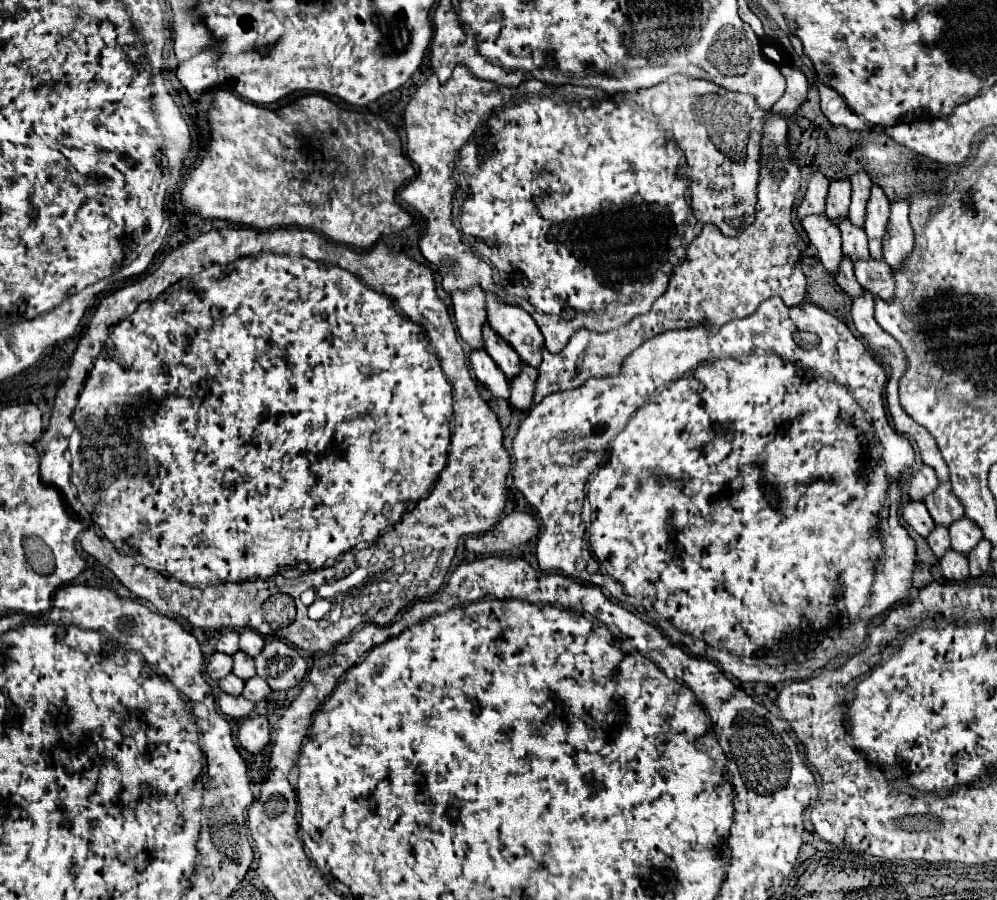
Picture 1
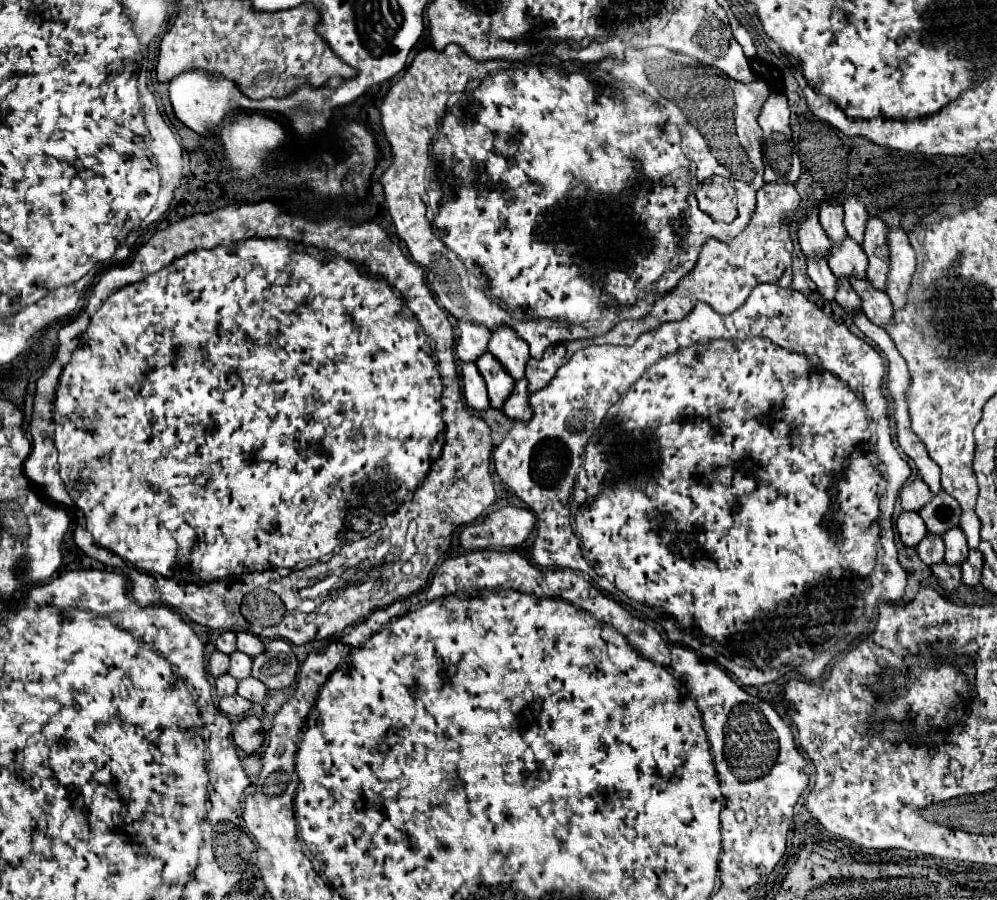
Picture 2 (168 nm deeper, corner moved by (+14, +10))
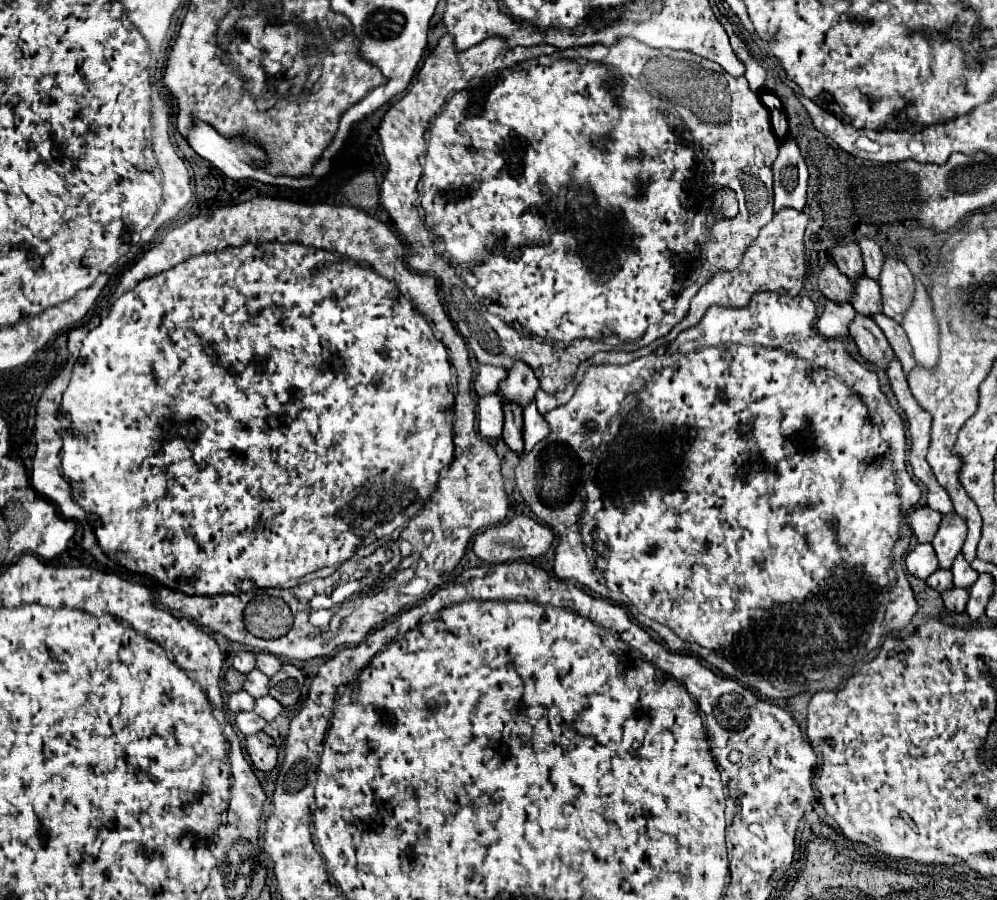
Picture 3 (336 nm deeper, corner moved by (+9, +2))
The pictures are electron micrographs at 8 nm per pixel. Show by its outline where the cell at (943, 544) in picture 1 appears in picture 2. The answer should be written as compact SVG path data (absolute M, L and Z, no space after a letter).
M927 535L925 541L919 543L917 547L917 555L919 559L925 563L925 565L935 565L935 563L941 563L943 561L943 553L945 553L945 545L943 545L943 539L939 535Z

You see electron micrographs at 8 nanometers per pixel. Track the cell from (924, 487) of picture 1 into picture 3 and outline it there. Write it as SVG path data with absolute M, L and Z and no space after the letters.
M928 505L922 507L914 507L908 513L908 521L910 527L914 531L914 535L918 537L918 541L932 541L934 537L934 529L938 529L938 521L940 521L940 513L936 513L934 509L930 509Z

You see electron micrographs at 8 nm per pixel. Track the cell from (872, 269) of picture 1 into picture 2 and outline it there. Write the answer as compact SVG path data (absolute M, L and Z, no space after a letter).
M853 277L851 285L863 301L863 313L867 315L867 319L879 327L889 325L893 319L893 305L891 305L887 293L873 289L873 285L867 279L855 279Z

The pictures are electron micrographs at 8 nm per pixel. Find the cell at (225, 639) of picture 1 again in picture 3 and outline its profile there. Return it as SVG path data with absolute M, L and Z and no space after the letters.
M240 651L234 655L232 659L232 667L242 671L242 673L248 673L250 669L254 669L254 653L252 651Z

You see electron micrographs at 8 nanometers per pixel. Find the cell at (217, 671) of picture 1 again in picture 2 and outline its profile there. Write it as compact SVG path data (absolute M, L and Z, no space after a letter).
M215 651L211 657L209 657L209 673L213 677L221 677L229 671L229 655L221 653L221 651Z

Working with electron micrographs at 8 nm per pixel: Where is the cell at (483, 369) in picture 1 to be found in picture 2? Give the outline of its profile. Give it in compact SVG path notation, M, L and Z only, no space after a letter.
M463 363L463 395L471 409L485 411L489 409L489 397L485 389L485 381L475 365Z

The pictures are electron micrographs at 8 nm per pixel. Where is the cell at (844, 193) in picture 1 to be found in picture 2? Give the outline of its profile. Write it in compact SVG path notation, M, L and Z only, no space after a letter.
M835 203L835 205L823 205L819 211L819 223L825 229L827 237L837 243L837 241L845 241L845 227L843 227L843 205Z

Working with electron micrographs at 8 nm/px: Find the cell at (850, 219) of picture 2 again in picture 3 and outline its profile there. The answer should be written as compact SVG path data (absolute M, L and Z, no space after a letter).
M860 237L858 245L860 245L860 249L862 249L864 273L866 273L868 277L878 279L878 273L880 273L880 269L882 269L882 257L884 257L880 245L878 245L874 239L870 239L870 237Z

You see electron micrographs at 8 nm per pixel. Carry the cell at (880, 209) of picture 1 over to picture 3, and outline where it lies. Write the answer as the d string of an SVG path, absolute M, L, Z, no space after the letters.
M886 255L878 283L882 289L884 313L900 323L906 305L910 305L910 293L914 293L914 275L900 259Z

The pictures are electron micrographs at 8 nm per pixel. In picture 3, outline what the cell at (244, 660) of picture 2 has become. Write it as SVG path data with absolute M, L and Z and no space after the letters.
M252 669L250 673L246 673L246 679L244 679L244 691L248 691L254 699L258 697L264 697L268 695L268 677L258 671L258 669Z

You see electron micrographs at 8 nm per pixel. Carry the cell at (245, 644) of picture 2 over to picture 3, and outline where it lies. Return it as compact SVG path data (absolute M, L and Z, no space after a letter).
M256 653L256 667L258 667L264 675L272 677L272 675L282 667L282 661L280 661L278 657L270 655L270 653Z

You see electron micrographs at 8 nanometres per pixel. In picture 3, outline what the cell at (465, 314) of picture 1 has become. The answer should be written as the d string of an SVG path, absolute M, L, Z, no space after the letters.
M478 363L474 391L478 395L494 393L494 391L498 391L498 381L502 381L504 377L506 377L506 369L496 367L496 365L488 365L488 363Z

